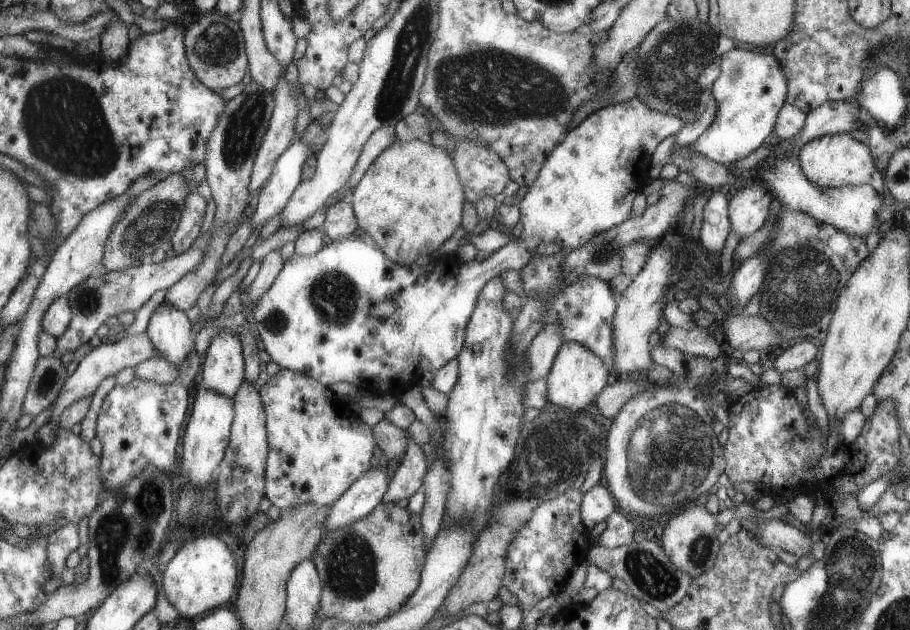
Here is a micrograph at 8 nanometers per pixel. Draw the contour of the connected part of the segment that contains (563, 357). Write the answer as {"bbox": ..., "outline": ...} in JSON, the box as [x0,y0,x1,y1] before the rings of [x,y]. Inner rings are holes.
{"bbox":[545,342,609,411],"outline":[[[563,342],[545,378],[548,406],[579,411],[579,408],[592,402],[593,398],[603,390],[605,384],[609,384],[607,376],[609,374],[607,374],[606,365],[598,355],[593,354],[578,342]]]}

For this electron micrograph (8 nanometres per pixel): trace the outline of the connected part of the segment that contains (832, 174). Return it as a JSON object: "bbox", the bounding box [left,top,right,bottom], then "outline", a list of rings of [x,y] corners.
{"bbox":[796,133,885,204],"outline":[[[833,133],[812,138],[805,143],[796,154],[802,173],[812,183],[824,189],[842,187],[845,185],[869,185],[879,194],[879,203],[883,204],[885,194],[884,178],[881,170],[874,162],[874,157],[869,156],[870,147],[853,140],[849,133]]]}

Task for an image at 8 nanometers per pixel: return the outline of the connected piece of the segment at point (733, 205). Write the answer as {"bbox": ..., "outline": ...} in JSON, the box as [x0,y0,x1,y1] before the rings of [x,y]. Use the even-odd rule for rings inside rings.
{"bbox":[727,182,771,237],"outline":[[[747,182],[734,189],[728,201],[727,214],[730,219],[730,230],[737,236],[745,237],[754,233],[765,224],[771,196],[761,184]]]}

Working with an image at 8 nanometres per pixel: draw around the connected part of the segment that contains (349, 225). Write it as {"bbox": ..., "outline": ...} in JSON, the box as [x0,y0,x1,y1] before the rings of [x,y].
{"bbox":[317,200,358,240],"outline":[[[348,200],[333,203],[317,220],[330,240],[341,240],[355,232],[358,221]]]}

